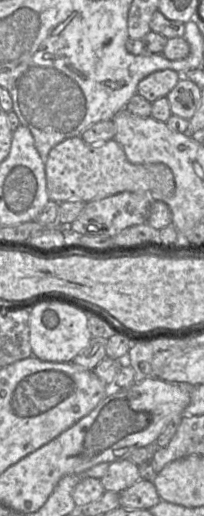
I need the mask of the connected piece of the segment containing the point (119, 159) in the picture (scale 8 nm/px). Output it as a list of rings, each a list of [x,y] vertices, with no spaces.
[[[80,136],[65,139],[50,150],[45,172],[49,199],[58,203],[75,200],[88,203],[121,192],[149,196],[149,191],[161,181],[161,164],[132,164],[115,139],[91,145]]]

